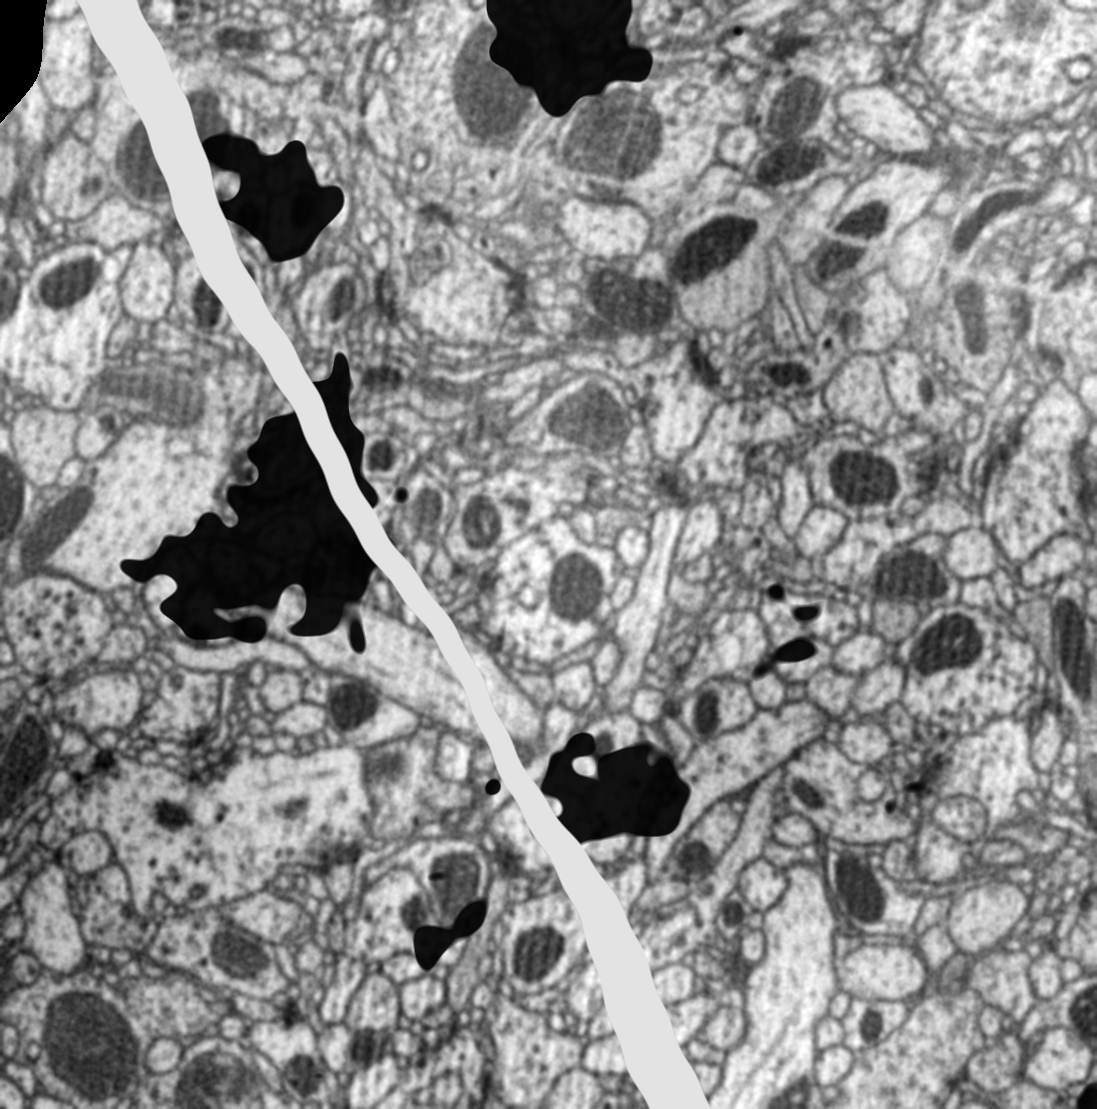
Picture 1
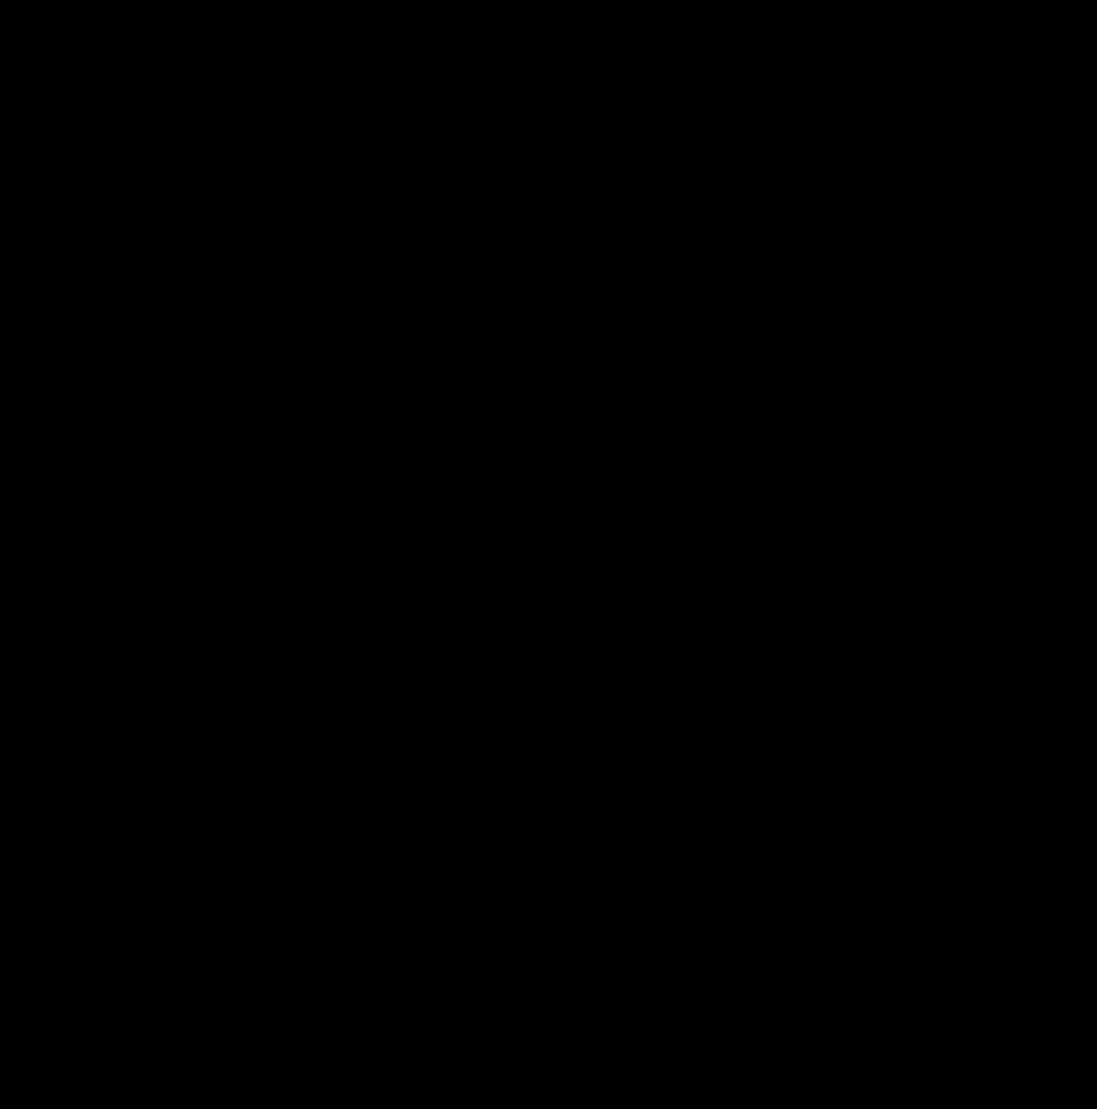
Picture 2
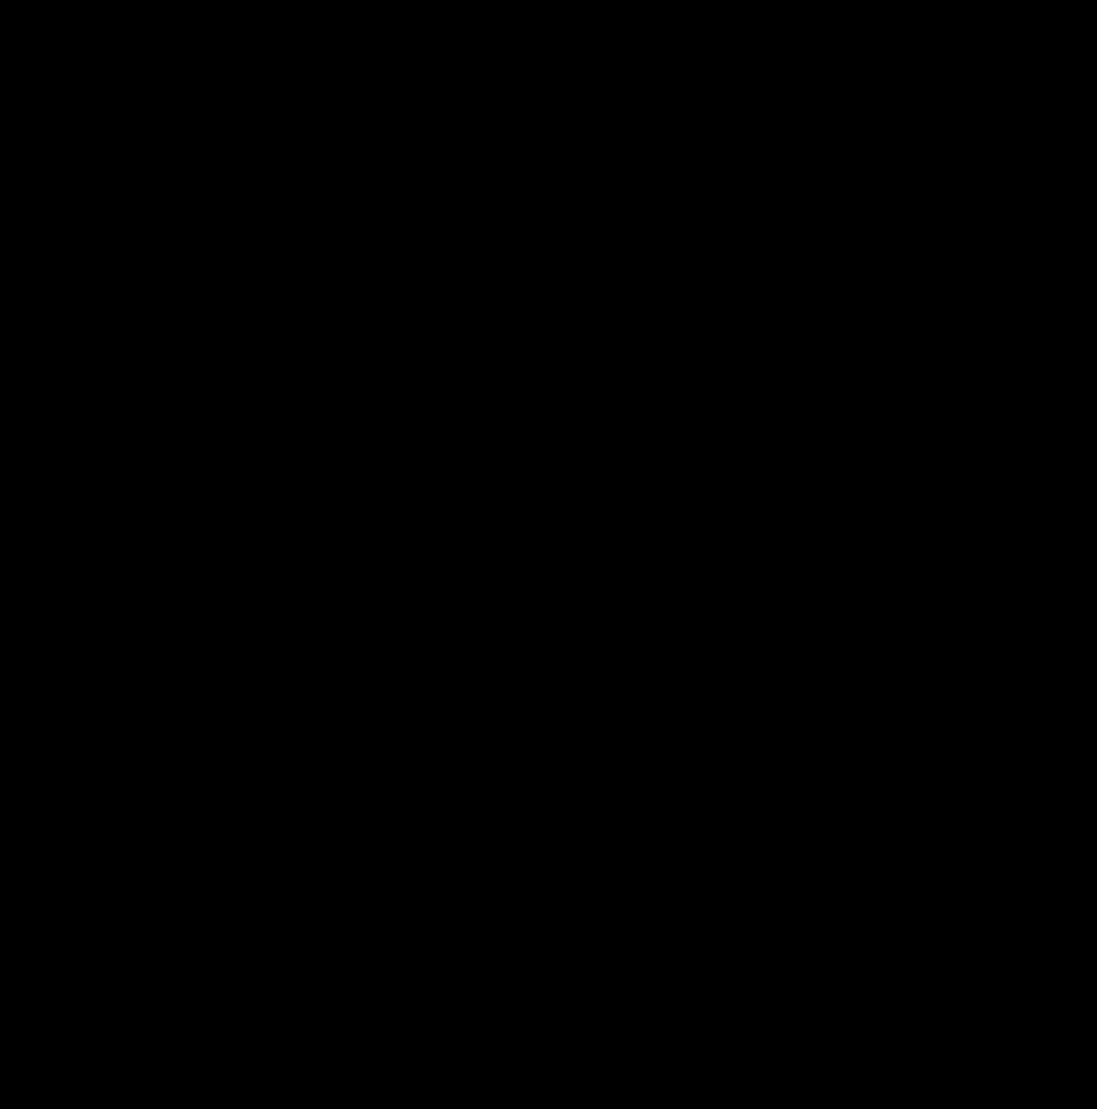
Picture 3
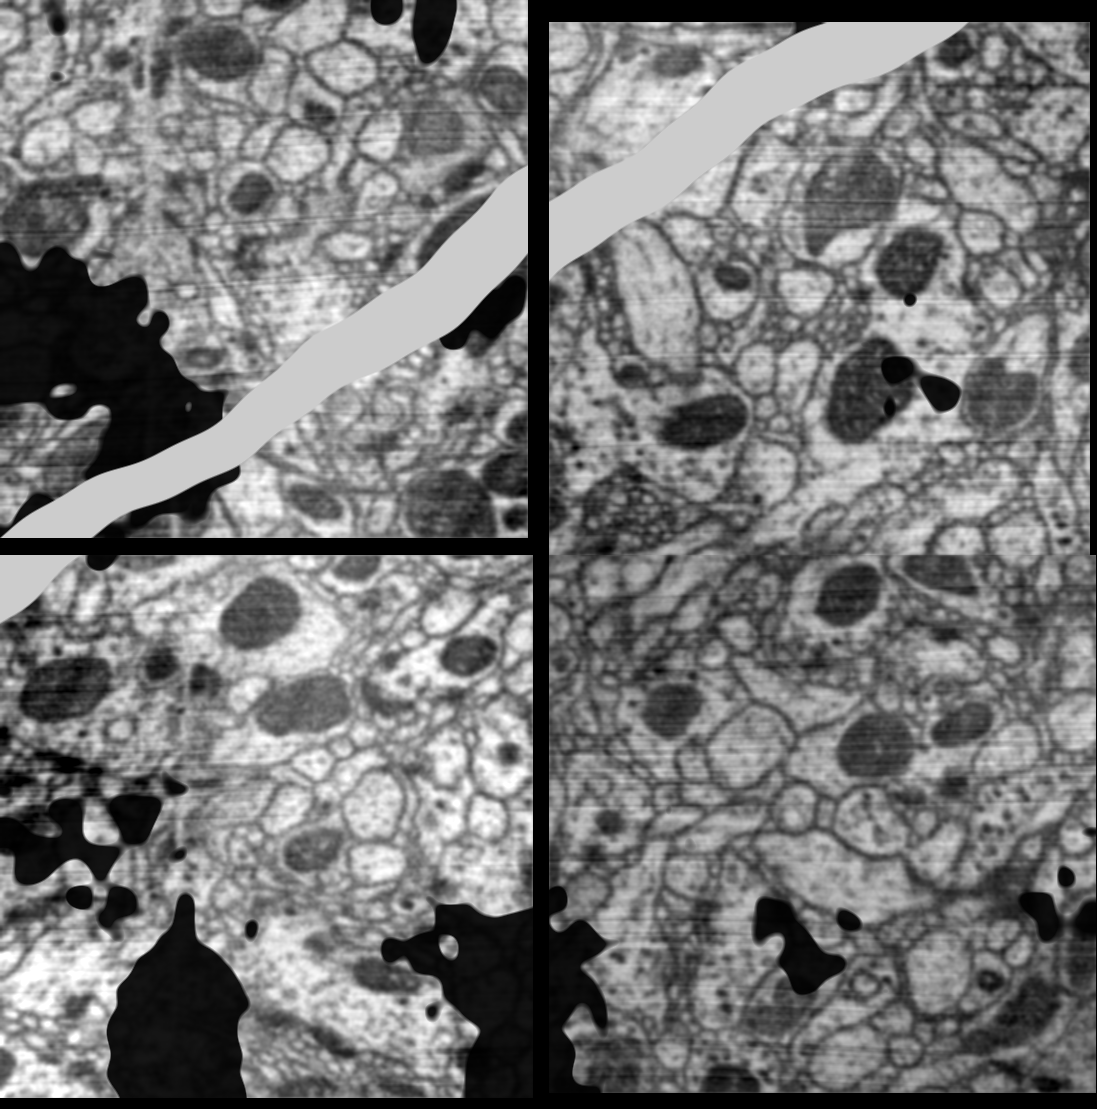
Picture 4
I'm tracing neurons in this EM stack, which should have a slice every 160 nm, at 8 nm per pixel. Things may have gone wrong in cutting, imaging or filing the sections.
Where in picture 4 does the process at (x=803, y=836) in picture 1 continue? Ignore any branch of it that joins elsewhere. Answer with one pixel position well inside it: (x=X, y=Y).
(x=793, y=809)

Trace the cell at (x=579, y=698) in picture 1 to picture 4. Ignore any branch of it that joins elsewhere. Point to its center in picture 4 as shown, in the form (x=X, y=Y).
(x=743, y=637)

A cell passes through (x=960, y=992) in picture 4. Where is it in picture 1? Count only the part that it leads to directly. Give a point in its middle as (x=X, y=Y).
(x=884, y=971)

